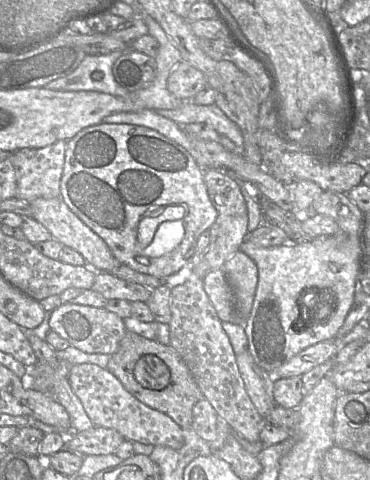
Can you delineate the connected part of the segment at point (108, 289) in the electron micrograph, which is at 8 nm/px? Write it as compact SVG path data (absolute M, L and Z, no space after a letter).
M96 272L92 290L99 292L107 300L123 299L131 303L147 302L153 293L153 289L123 280L109 272Z

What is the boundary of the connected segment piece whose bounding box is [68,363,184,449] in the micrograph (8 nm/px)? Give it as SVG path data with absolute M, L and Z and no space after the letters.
M90 363L73 364L68 381L95 427L114 429L125 440L132 442L173 449L180 449L184 445L183 429L167 414L136 399L107 368Z

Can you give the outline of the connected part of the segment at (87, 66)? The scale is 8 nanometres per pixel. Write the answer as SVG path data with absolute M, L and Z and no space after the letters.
M126 51L108 54L86 55L80 65L69 75L49 82L45 87L56 91L96 91L113 96L128 96L130 93L114 78L112 67Z

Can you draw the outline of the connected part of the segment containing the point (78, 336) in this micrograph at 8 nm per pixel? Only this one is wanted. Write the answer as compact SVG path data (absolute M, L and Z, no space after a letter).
M72 303L62 304L51 311L49 326L52 331L66 339L70 345L83 352L94 354L114 354L127 332L124 319L106 308Z

